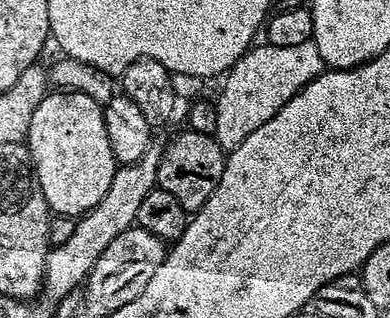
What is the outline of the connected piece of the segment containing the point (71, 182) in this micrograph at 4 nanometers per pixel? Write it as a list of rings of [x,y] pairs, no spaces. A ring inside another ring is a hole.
[[[51,90],[36,105],[25,142],[30,148],[34,176],[54,215],[81,217],[108,193],[116,170],[108,129],[104,129],[103,104],[84,93]]]

